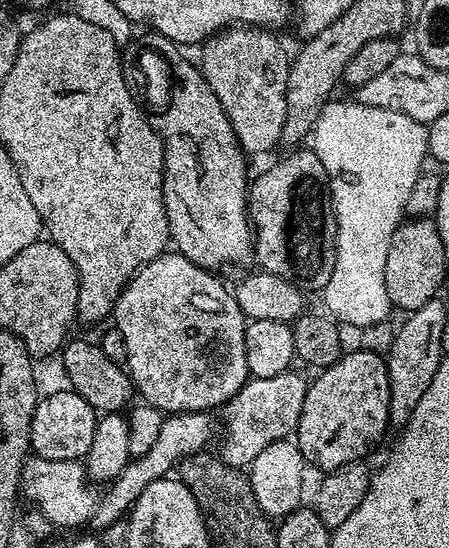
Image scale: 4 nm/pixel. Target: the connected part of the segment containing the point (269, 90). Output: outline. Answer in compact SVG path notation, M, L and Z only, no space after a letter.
M232 25L219 33L203 40L204 56L198 59L198 66L203 71L210 89L218 97L230 125L234 129L240 148L249 156L259 151L268 151L281 138L284 128L286 77L290 55L284 52L284 47L271 35L271 30L260 25Z

